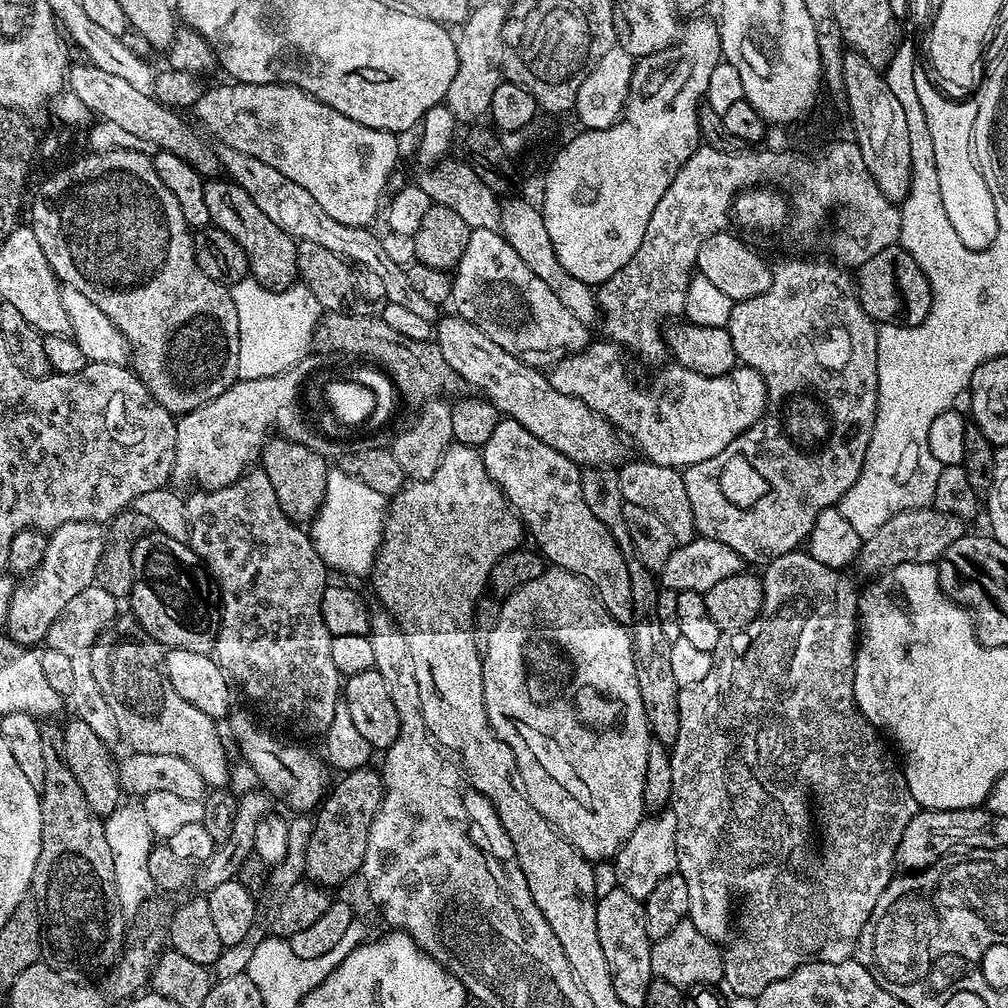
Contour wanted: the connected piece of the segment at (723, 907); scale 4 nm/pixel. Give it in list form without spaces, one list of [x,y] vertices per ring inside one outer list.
[[[807,550],[773,556],[767,563],[768,569],[762,572],[765,605],[784,605],[773,616],[761,615],[735,633],[729,639],[732,641],[728,648],[726,644],[715,653],[710,674],[706,674],[702,682],[679,689],[677,710],[680,712],[680,725],[677,740],[670,748],[673,768],[670,808],[674,814],[680,812],[678,824],[688,828],[684,836],[676,837],[684,840],[684,848],[688,848],[688,860],[684,860],[684,864],[688,864],[688,876],[692,876],[696,892],[700,892],[700,900],[704,900],[704,904],[700,904],[700,927],[697,929],[705,934],[726,931],[732,920],[732,892],[737,892],[744,899],[744,937],[733,942],[732,952],[723,955],[722,980],[733,988],[733,993],[751,997],[760,996],[772,982],[786,978],[792,969],[808,963],[809,954],[819,953],[816,951],[823,944],[822,959],[826,962],[837,964],[855,953],[862,930],[882,894],[880,872],[876,872],[876,860],[872,860],[872,852],[880,852],[880,848],[864,848],[864,840],[868,840],[868,828],[872,828],[872,824],[888,824],[888,828],[896,828],[896,824],[904,820],[900,812],[904,812],[904,785],[907,784],[901,765],[890,751],[885,737],[856,708],[854,676],[858,609],[855,586],[843,576],[843,571],[818,562]]]

